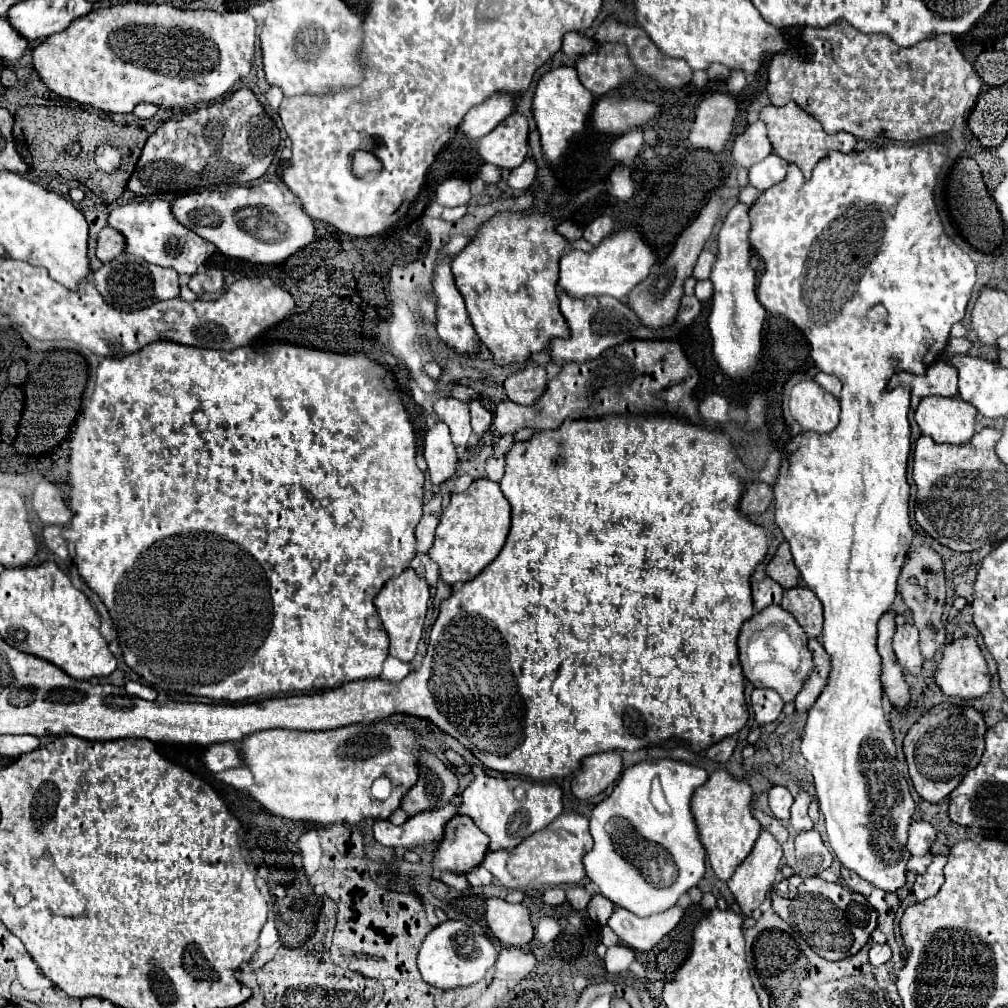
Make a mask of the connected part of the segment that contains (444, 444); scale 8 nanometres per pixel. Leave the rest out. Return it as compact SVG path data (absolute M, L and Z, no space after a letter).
M438 422L434 428L426 432L424 458L428 462L432 484L442 484L456 472L456 466L458 466L456 446L444 422Z

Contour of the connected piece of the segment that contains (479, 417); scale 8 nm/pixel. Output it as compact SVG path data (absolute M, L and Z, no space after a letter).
M474 400L468 404L470 406L470 416L472 416L472 432L482 438L486 432L490 432L490 422L492 422L492 414L484 410L484 406Z

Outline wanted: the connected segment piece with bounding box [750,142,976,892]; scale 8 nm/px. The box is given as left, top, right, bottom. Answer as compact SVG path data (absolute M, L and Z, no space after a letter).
M920 142L912 146L884 146L884 148L866 148L862 152L852 152L852 154L842 154L842 152L830 152L830 156L818 164L806 180L794 164L788 168L788 176L784 184L778 184L766 192L760 194L758 202L750 208L750 242L756 254L766 264L766 270L758 282L758 300L760 304L772 312L788 318L794 322L804 336L808 338L810 344L810 356L816 362L816 366L826 372L834 374L842 382L842 416L840 424L830 432L830 434L816 434L816 432L800 432L798 436L790 438L782 450L782 466L780 466L780 476L778 482L774 484L774 508L776 508L776 526L782 530L786 542L790 544L790 552L794 558L796 568L802 574L802 580L806 586L818 596L818 600L824 606L824 630L822 630L822 646L830 656L830 676L808 710L808 720L804 726L802 734L802 756L810 764L810 772L814 776L814 788L816 788L816 798L820 804L820 812L826 818L826 836L828 842L838 856L838 860L852 872L856 872L860 878L866 882L874 884L876 888L884 892L896 892L906 884L906 864L910 860L910 852L906 850L906 838L908 838L908 826L912 822L912 812L916 808L910 788L906 778L894 772L894 756L896 756L896 746L892 740L892 728L886 718L886 712L882 710L882 682L880 682L880 660L878 660L878 650L874 648L876 644L876 626L878 620L884 612L890 610L894 596L896 596L896 578L900 574L900 568L904 564L906 552L912 542L912 528L908 520L908 494L910 486L906 482L906 466L908 466L908 454L910 454L910 424L908 424L908 410L910 410L910 388L908 386L898 386L894 390L886 390L892 374L896 372L910 372L910 374L926 374L928 366L938 362L944 354L944 348L948 344L948 334L950 326L954 322L960 322L966 314L968 300L972 296L972 288L976 282L976 268L974 262L966 252L962 252L944 232L942 224L938 220L938 214L934 212L934 180L938 176L938 168L946 162L948 150L942 144L936 142Z

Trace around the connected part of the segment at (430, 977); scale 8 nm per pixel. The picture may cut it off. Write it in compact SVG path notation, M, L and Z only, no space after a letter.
M448 920L436 926L422 942L418 952L418 970L426 984L440 990L466 988L480 982L486 972L496 964L498 950L490 940L474 940L474 932L466 922Z

